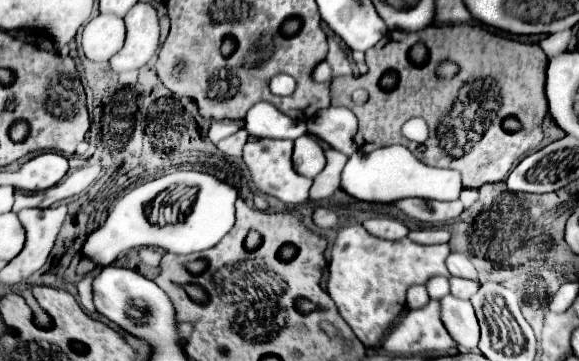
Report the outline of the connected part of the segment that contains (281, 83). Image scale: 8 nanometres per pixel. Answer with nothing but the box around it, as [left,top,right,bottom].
[269,74,296,95]

